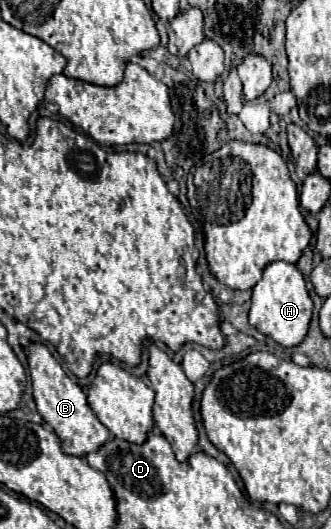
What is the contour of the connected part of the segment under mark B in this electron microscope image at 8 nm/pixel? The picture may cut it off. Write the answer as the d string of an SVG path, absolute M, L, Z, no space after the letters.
M30 343L26 347L26 355L28 355L28 363L30 363L30 377L32 377L32 389L34 389L38 413L60 437L62 451L66 455L86 457L86 455L98 451L102 445L106 445L112 439L110 431L98 421L98 417L94 415L94 411L88 405L86 393L64 373L62 365L48 351L48 347L42 343Z

